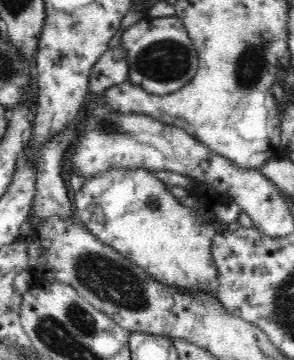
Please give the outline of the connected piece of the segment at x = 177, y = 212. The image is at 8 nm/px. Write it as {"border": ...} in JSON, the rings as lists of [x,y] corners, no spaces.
{"border":[[[144,167],[107,170],[96,176],[87,178],[82,187],[74,193],[72,197],[75,214],[77,215],[77,218],[83,222],[86,228],[88,228],[92,234],[96,235],[96,237],[100,239],[100,242],[112,246],[114,250],[120,252],[120,254],[124,255],[127,259],[130,259],[130,261],[134,261],[141,269],[150,273],[156,281],[170,287],[176,287],[176,289],[188,291],[188,293],[200,293],[204,291],[206,294],[212,294],[212,297],[217,297],[217,286],[219,285],[219,282],[217,281],[217,266],[211,255],[212,238],[214,238],[214,234],[216,234],[216,222],[212,222],[212,224],[204,223],[204,219],[202,219],[198,213],[194,213],[191,208],[182,205],[182,203],[176,199],[176,196],[172,194],[172,191],[168,189],[168,185],[156,177],[154,171]]]}

